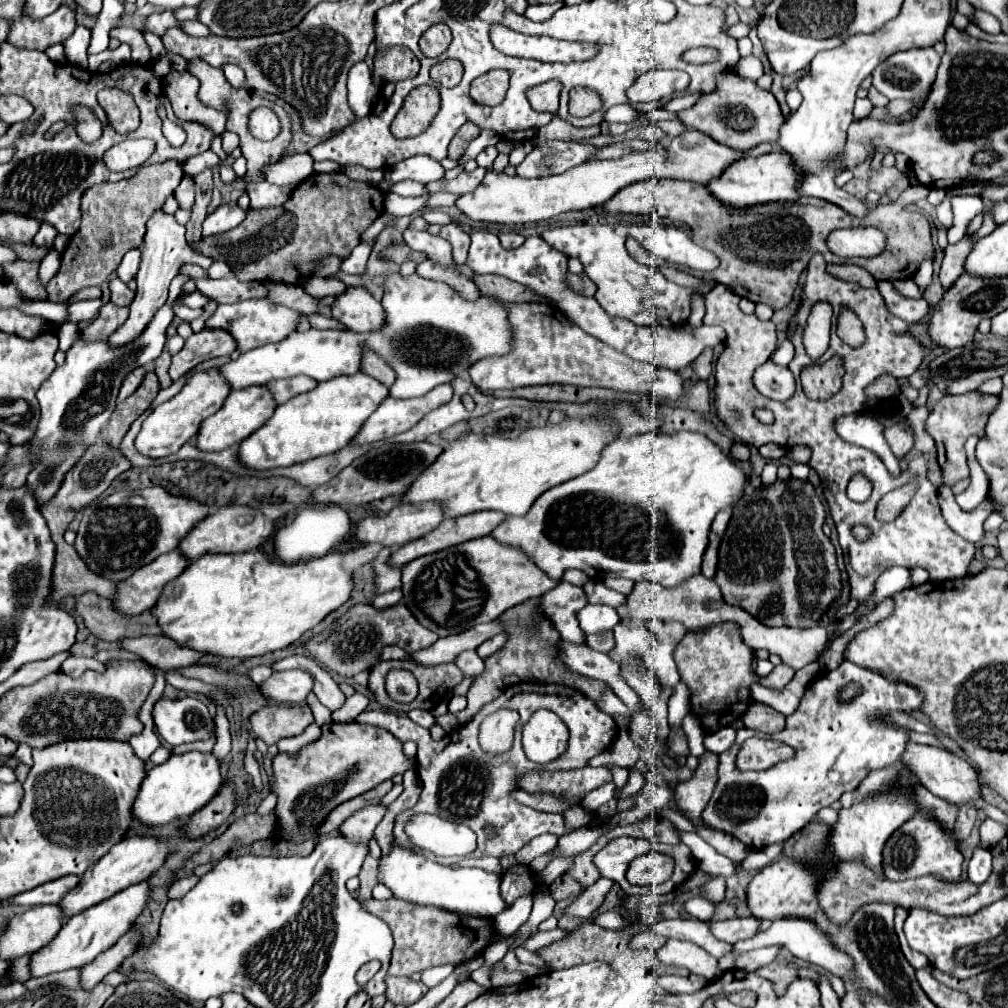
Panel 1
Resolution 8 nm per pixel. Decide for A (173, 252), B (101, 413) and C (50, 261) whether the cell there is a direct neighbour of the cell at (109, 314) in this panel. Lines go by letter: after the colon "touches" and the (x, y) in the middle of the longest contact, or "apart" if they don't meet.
A: touches (121, 324)
B: touches (92, 339)
C: apart

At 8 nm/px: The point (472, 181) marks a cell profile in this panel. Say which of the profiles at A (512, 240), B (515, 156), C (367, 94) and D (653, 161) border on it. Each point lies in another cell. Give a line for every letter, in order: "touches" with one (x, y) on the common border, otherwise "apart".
A: apart
B: apart
C: apart
D: touches (476, 187)

